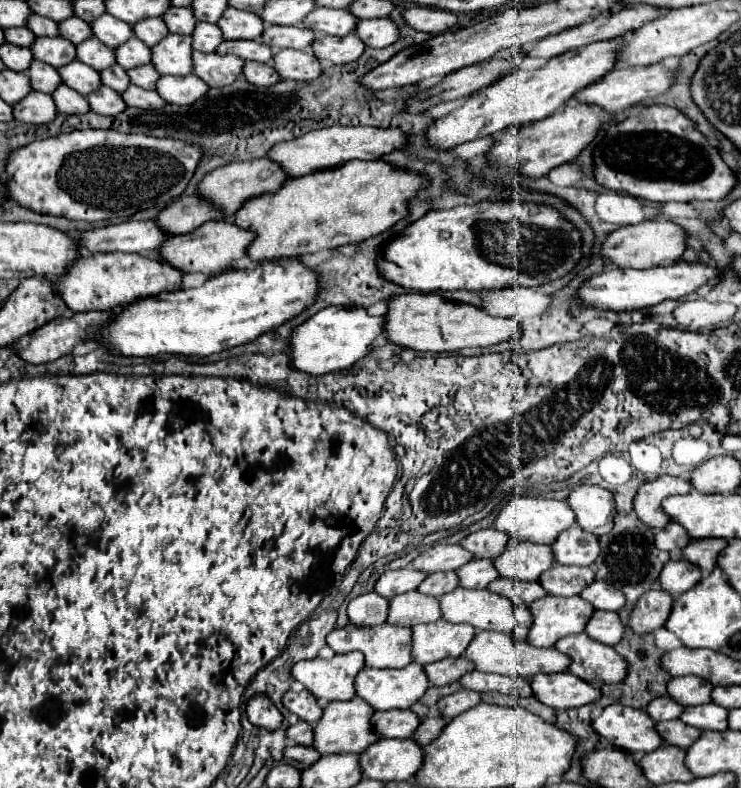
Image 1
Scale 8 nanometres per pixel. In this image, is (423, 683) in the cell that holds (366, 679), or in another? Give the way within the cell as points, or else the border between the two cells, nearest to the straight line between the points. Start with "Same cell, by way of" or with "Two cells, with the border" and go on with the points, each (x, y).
Same cell, by way of (375, 697), (413, 690)

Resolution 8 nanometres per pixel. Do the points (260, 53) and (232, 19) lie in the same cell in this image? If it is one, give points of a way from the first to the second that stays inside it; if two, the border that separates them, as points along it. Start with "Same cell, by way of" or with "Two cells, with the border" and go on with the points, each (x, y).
Two cells, with the border (224, 40), (259, 40)

